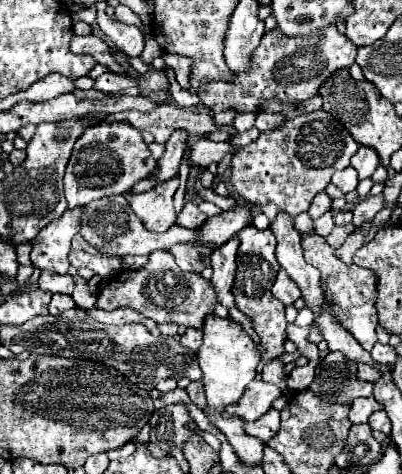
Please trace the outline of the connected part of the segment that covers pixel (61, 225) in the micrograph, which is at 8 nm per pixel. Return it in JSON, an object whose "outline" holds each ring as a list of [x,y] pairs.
{"outline":[[[83,208],[65,210],[57,220],[49,222],[37,238],[31,242],[31,262],[41,270],[49,270],[55,274],[69,272],[69,252],[71,240],[81,230],[81,212]]]}

